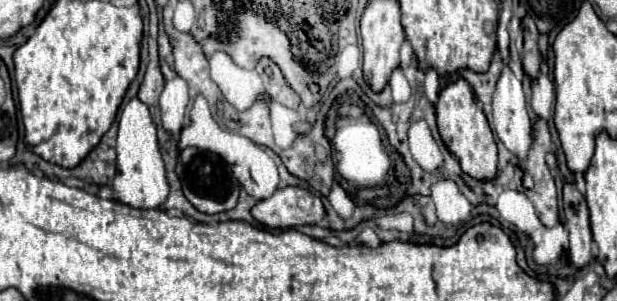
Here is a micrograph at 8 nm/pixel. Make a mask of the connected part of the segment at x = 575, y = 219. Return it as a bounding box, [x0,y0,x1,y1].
[564,184,594,268]

